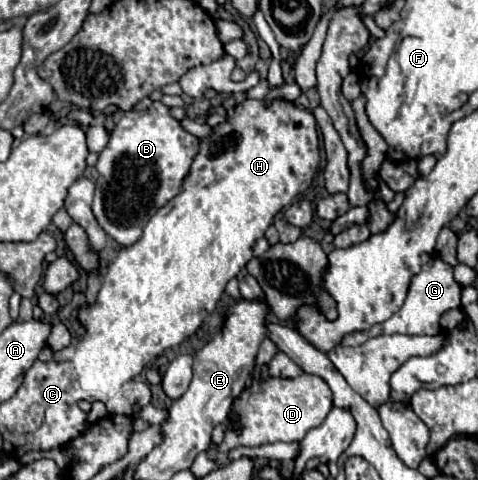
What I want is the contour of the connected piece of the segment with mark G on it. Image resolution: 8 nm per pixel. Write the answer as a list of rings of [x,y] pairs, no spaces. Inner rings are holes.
[[[431,259],[427,265],[423,265],[427,269],[423,269],[421,273],[417,273],[411,279],[409,285],[409,293],[407,299],[403,303],[403,307],[385,323],[376,324],[373,330],[355,332],[348,335],[348,346],[356,347],[367,341],[371,333],[374,335],[378,332],[378,336],[383,333],[407,333],[407,335],[439,335],[441,333],[441,325],[439,319],[445,311],[461,307],[461,285],[453,279],[453,267],[443,263],[441,259]]]

